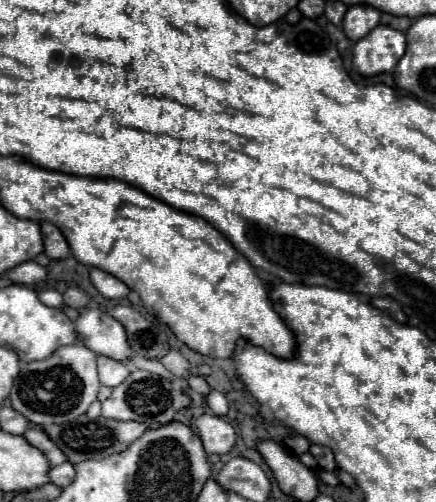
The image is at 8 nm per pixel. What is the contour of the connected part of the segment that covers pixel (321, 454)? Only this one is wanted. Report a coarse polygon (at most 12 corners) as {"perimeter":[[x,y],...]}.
{"perimeter":[[311,444],[309,452],[323,470],[337,470],[331,448]]}

